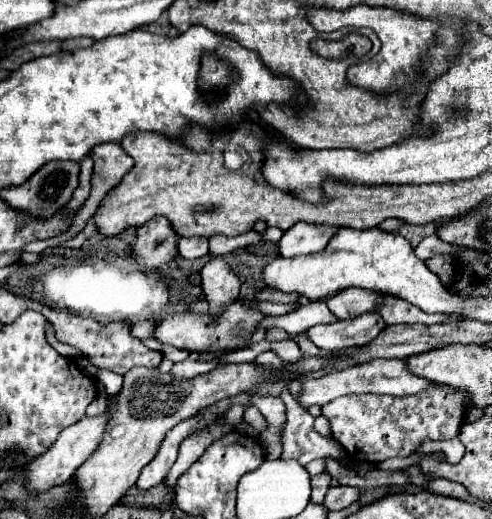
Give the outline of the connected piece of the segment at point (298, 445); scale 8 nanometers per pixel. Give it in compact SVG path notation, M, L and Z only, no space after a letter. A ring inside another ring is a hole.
M284 388L280 394L288 410L288 428L284 434L284 452L282 458L294 458L300 464L308 464L320 456L340 458L342 446L334 438L324 438L314 430L314 416L304 410L290 394L290 388Z

